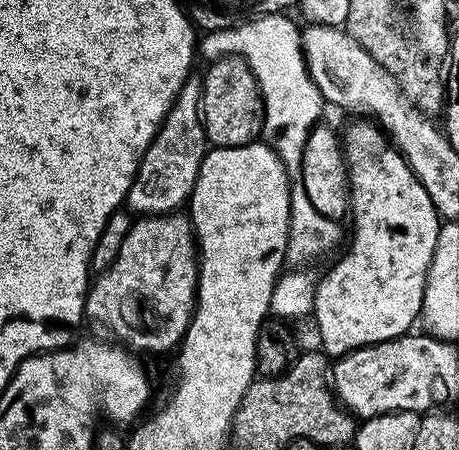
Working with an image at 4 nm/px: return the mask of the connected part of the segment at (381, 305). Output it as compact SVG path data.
M413 171L410 174L375 174L375 178L353 178L347 175L347 188L349 191L349 223L351 222L351 247L347 255L324 276L318 279L314 287L313 319L319 325L319 338L323 341L322 349L331 356L342 356L351 350L362 346L372 346L378 342L384 342L390 338L399 338L412 329L411 326L420 321L423 312L423 293L427 283L427 270L433 260L433 252L437 248L437 236L441 225L441 217L435 210L434 204L429 198L428 192L422 187L421 180Z

